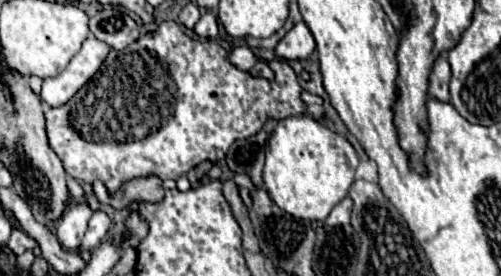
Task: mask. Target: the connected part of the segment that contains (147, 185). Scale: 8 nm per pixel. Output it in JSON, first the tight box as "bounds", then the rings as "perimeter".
{"bounds":[92,176,164,210],"perimeter":[[[156,176],[134,178],[134,180],[126,182],[116,196],[108,196],[108,191],[100,180],[94,181],[92,187],[97,198],[100,198],[100,202],[110,204],[114,210],[126,210],[126,208],[130,208],[130,204],[138,204],[138,202],[158,204],[164,198],[162,180]]]}

